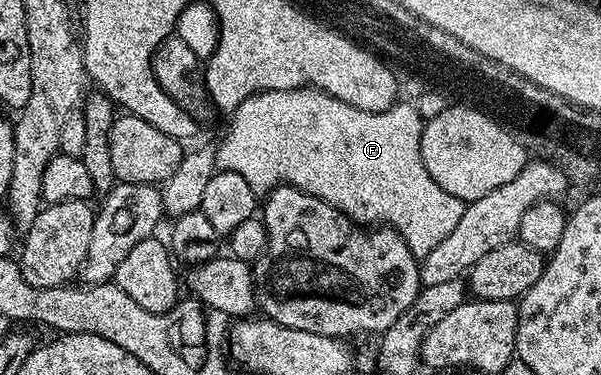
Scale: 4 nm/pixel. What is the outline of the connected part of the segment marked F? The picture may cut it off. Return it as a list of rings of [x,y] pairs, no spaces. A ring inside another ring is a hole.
[[[310,87],[305,89],[268,89],[266,93],[254,93],[252,97],[241,102],[235,108],[234,113],[230,114],[229,121],[231,121],[231,126],[228,127],[223,142],[215,149],[216,166],[225,171],[237,171],[237,175],[244,177],[245,183],[249,183],[249,187],[253,187],[256,194],[266,195],[272,189],[276,189],[278,185],[292,185],[325,203],[329,203],[335,209],[340,209],[346,217],[351,217],[364,227],[396,229],[401,235],[401,239],[405,239],[409,251],[413,251],[413,255],[420,259],[429,255],[429,251],[433,251],[433,247],[437,247],[437,243],[441,243],[449,235],[449,231],[453,231],[453,227],[457,227],[457,223],[461,223],[465,202],[457,199],[457,195],[449,195],[449,191],[437,187],[437,183],[433,181],[433,175],[429,175],[429,171],[425,169],[425,163],[421,159],[421,135],[425,120],[418,113],[414,104],[396,103],[385,111],[374,113],[373,111],[361,111],[333,95],[324,93],[322,89]]]

